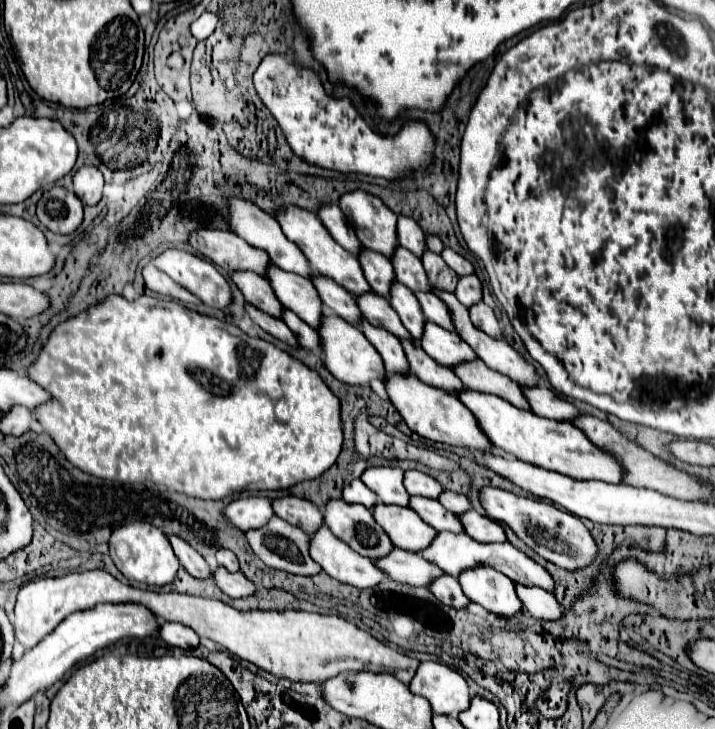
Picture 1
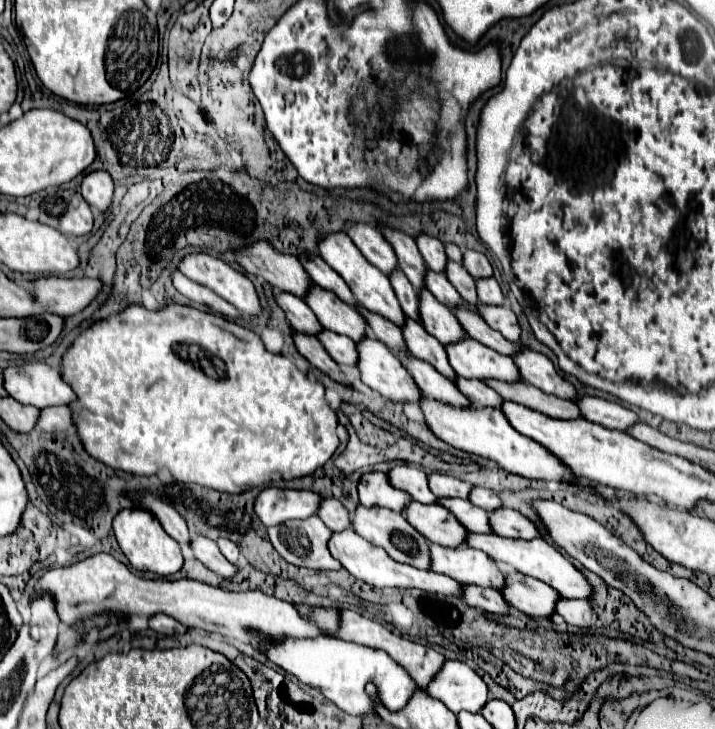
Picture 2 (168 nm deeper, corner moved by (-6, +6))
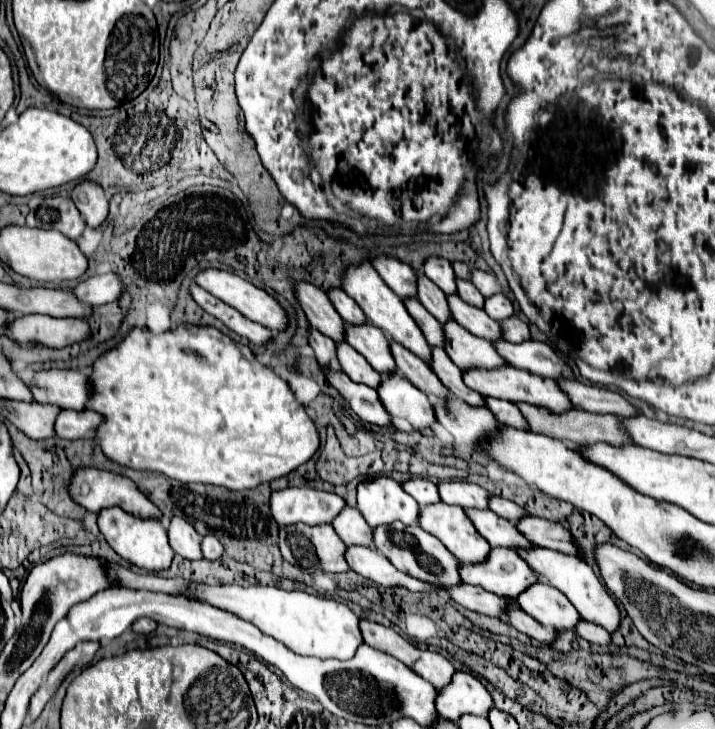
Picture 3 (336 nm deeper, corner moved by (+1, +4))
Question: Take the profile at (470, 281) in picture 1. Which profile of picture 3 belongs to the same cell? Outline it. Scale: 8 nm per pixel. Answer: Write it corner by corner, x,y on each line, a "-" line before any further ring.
498,293
496,297
488,297
486,299
486,305
484,305
484,311
492,319
496,319
496,321
504,321
506,317
512,317
514,315
514,307
512,307
510,299
504,293

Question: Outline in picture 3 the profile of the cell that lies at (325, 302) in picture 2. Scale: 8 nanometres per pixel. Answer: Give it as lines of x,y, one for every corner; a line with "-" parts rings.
348,325
348,345
352,345
360,355
366,357
366,361
380,371
380,375
392,375
396,373
396,363
390,353
390,341
384,331
368,325

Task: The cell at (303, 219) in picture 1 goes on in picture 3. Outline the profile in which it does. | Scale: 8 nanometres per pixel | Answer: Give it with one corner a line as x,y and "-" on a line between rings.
362,263
358,267
350,267
346,271
342,283
344,283
344,291
360,305
360,309
364,311
368,321
372,321
372,325
380,327
392,341
396,341
402,347
406,347
408,351
412,351
424,363
428,363
428,365
432,363
432,347
424,339
424,335
422,335
420,327
416,325
416,321
406,311
404,301
400,301
400,297
396,297
396,293
392,293
392,289
382,281
378,271
370,263

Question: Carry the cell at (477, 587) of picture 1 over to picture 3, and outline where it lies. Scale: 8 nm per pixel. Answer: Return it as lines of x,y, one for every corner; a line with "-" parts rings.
536,583
520,593
518,603
522,611
556,631
572,631
582,619
568,597
546,583

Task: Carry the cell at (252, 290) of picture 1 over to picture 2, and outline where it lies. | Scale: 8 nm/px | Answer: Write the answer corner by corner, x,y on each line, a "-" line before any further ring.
273,291
273,297
275,297
275,303
285,311
287,321
297,331
315,335
317,331
323,329
321,323
315,319
315,315
311,313
311,309
305,305
305,301
301,297
291,295
291,293
283,293
283,291

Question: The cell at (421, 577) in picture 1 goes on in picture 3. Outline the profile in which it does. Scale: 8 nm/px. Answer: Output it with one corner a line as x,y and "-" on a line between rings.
492,549
484,565
462,565
460,573
464,583
504,593
504,597
518,597
530,585
538,583
538,575
512,549

